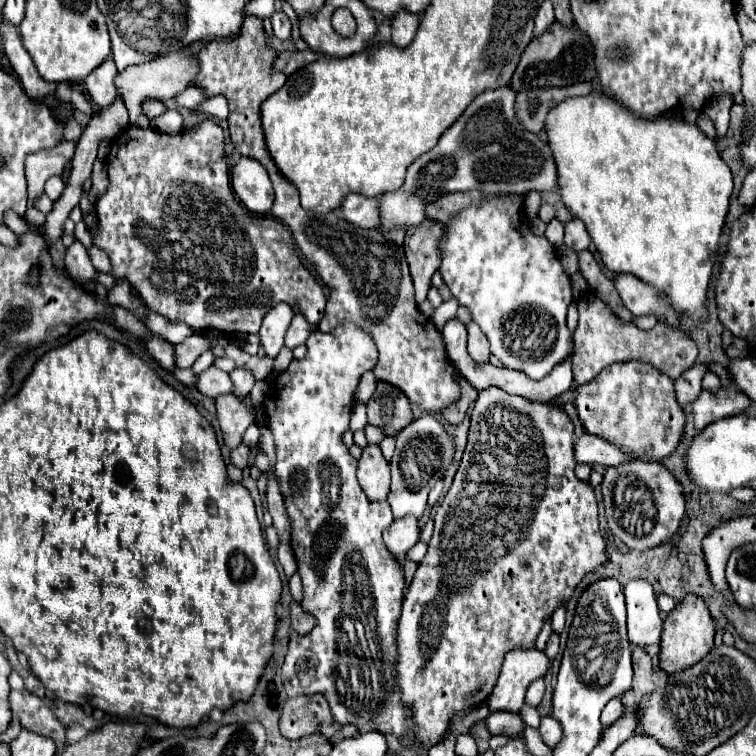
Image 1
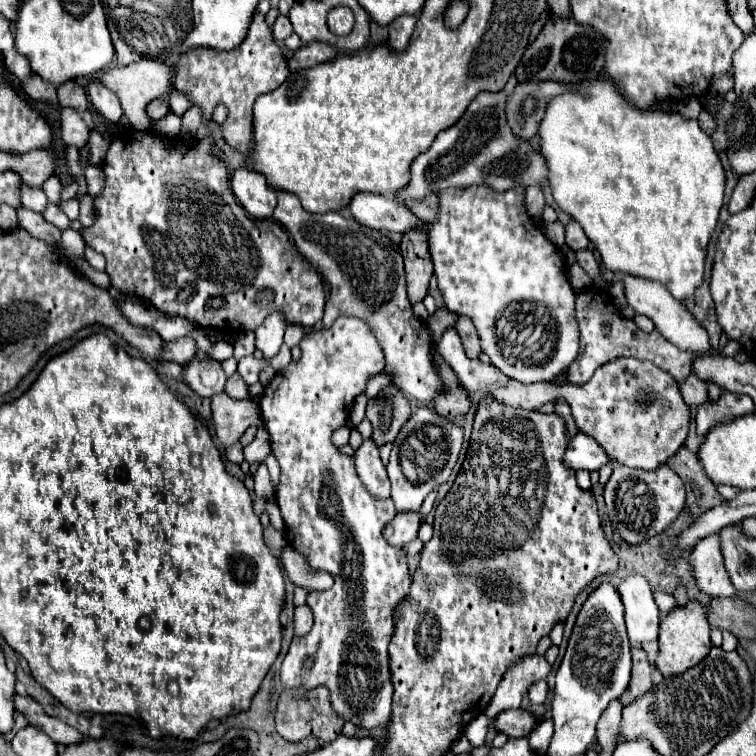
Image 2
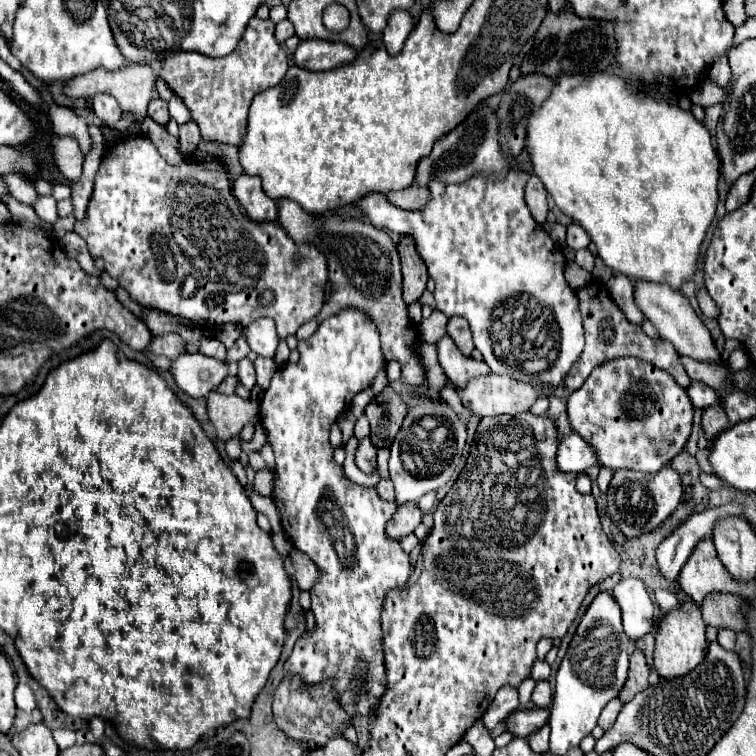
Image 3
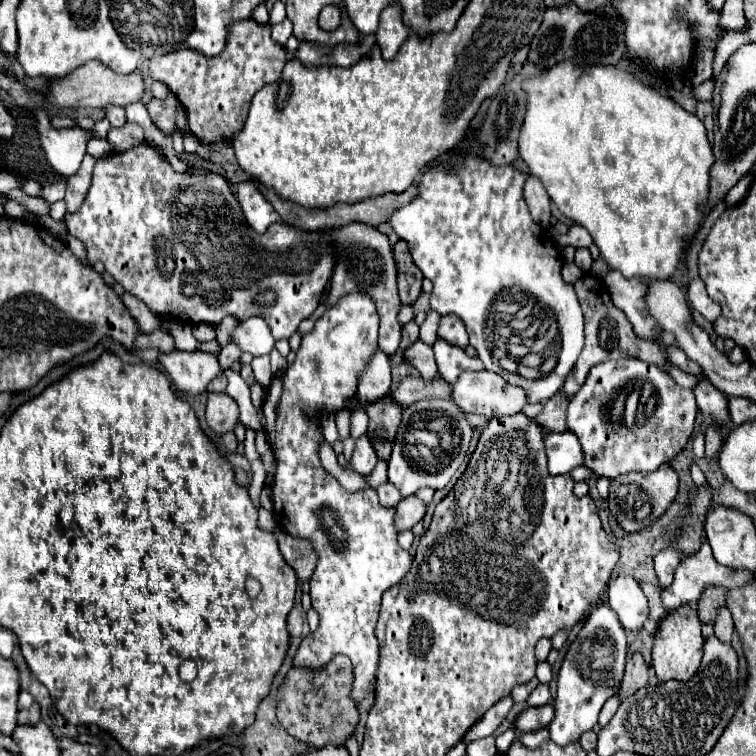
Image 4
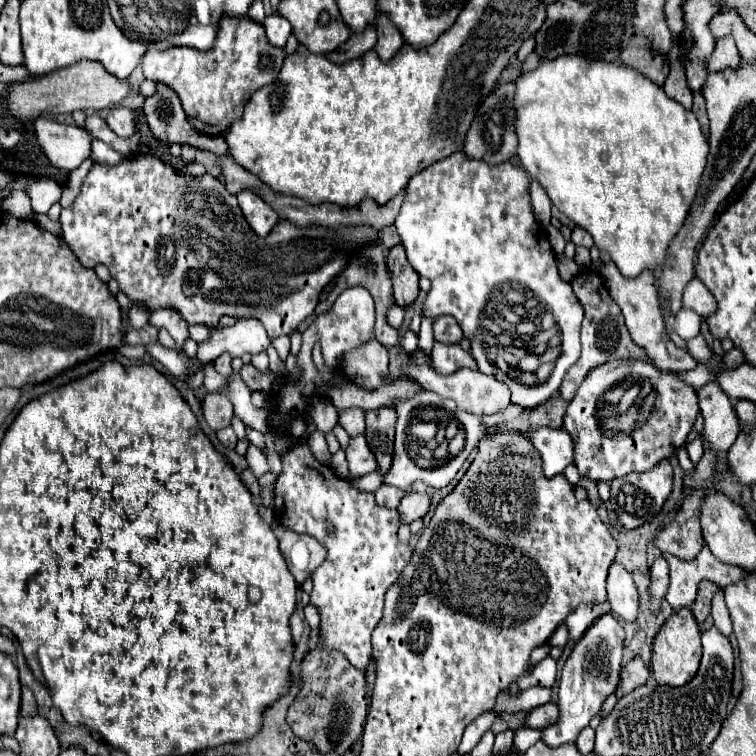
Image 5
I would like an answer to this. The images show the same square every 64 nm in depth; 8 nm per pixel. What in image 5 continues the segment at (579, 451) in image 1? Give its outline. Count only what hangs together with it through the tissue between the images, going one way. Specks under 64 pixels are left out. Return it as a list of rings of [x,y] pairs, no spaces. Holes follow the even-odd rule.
[[[536,428],[536,430],[526,430],[526,434],[532,438],[536,450],[540,452],[544,460],[544,474],[548,478],[562,474],[564,468],[572,464],[574,448],[568,432],[552,428]]]

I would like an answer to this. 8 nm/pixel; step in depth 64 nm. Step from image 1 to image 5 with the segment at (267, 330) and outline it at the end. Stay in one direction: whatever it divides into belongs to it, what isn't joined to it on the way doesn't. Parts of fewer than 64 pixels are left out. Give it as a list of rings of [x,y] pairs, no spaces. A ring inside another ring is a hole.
[[[238,320],[232,328],[222,328],[216,330],[208,342],[200,344],[200,350],[196,354],[198,360],[210,362],[216,360],[222,352],[228,352],[232,356],[242,356],[242,354],[260,354],[266,352],[268,346],[272,344],[270,336],[264,332],[264,326],[260,320]]]

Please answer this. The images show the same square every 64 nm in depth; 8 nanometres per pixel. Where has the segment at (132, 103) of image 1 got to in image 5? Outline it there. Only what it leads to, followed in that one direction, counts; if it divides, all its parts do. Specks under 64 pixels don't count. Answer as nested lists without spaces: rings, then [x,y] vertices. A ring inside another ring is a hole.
[[[84,60],[80,64],[74,64],[70,68],[62,68],[58,72],[34,78],[32,82],[24,84],[12,84],[10,86],[10,112],[16,114],[22,120],[34,120],[40,114],[68,114],[76,110],[100,110],[120,104],[124,98],[132,94],[132,86],[128,80],[116,80],[116,76],[110,76],[110,72],[94,60]]]

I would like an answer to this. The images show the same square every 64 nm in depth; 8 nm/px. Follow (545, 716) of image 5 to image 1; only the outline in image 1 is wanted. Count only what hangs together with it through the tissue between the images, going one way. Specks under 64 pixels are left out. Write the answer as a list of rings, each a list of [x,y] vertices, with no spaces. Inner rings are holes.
[[[490,712],[490,716],[484,722],[492,736],[506,734],[510,738],[516,738],[524,728],[522,718],[516,714],[510,714],[510,712]]]

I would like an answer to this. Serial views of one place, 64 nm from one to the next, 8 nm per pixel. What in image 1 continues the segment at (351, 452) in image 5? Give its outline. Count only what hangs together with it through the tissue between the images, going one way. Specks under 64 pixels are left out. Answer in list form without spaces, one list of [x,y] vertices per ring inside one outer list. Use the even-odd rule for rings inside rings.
[[[368,444],[358,460],[358,482],[372,501],[386,500],[391,484],[390,466],[380,446]]]

